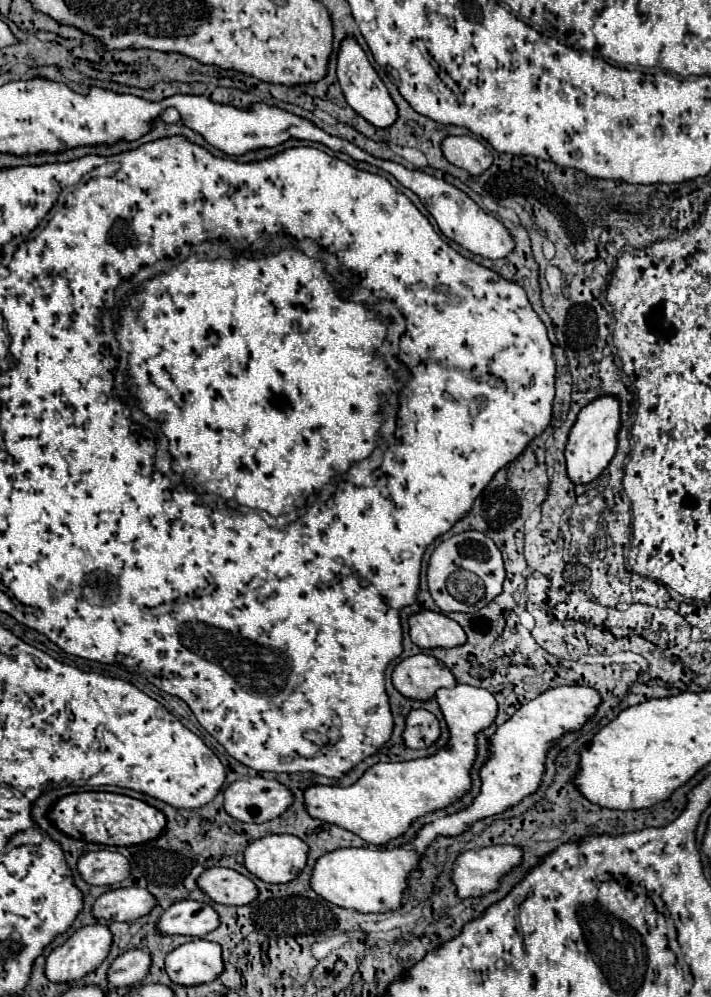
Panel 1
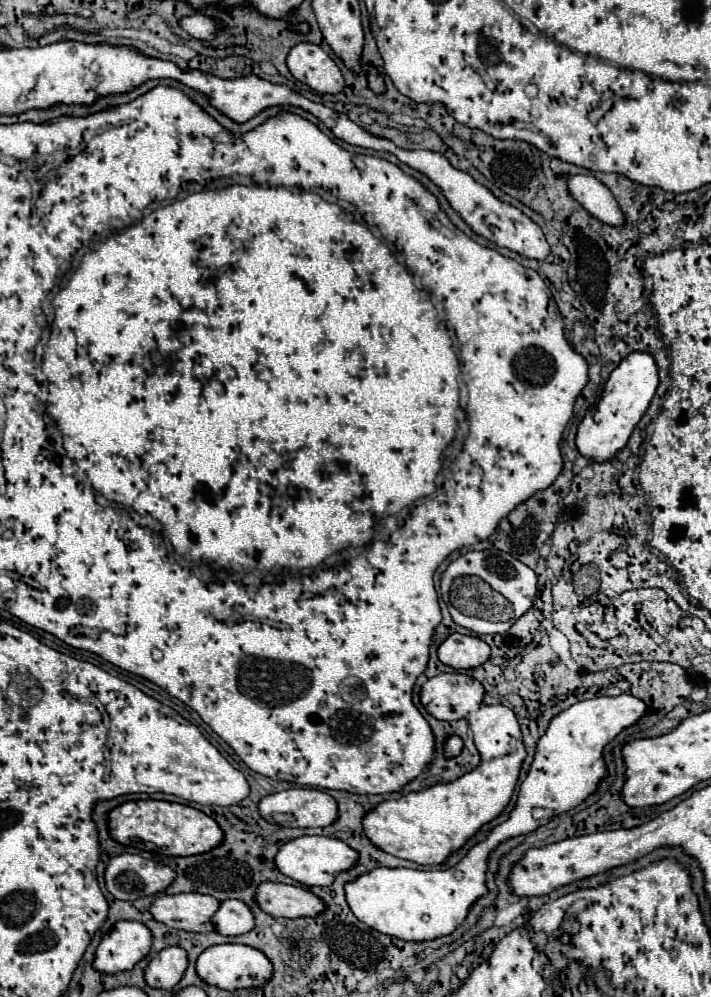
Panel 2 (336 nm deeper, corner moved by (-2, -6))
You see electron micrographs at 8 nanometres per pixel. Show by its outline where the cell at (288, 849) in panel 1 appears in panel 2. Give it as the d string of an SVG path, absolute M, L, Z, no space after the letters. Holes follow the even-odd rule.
M301 836L287 844L283 844L275 856L275 866L281 874L293 878L305 886L331 886L335 874L341 870L349 870L355 864L355 850L351 850L345 842L329 838L329 836Z

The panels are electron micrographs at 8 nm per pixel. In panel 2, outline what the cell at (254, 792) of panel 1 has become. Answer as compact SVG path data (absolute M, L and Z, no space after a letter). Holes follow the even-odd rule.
M291 788L265 796L259 802L259 814L267 822L275 822L275 814L291 814L291 822L281 826L289 828L309 828L309 826L329 826L337 818L335 800L315 788Z

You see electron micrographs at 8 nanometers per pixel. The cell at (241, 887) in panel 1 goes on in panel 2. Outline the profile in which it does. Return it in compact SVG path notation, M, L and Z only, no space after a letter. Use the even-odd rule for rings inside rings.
M261 882L253 898L263 912L275 918L299 918L323 912L323 902L319 902L311 890L305 890L301 886Z

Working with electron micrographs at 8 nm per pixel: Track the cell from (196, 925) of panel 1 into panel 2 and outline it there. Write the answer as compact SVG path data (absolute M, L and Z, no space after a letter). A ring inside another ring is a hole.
M239 900L221 902L211 922L215 924L215 932L219 932L221 936L239 936L255 926L251 910Z

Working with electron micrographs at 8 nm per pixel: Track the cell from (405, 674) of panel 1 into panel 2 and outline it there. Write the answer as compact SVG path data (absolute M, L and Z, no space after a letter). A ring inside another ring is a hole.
M443 672L421 686L419 700L433 718L459 720L481 706L483 686L467 674Z

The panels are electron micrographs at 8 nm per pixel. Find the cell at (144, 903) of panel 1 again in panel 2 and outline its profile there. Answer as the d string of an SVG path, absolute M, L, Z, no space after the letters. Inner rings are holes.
M165 894L153 900L149 906L151 916L177 930L191 930L191 932L211 932L213 922L211 914L219 908L219 900L205 896L205 894Z

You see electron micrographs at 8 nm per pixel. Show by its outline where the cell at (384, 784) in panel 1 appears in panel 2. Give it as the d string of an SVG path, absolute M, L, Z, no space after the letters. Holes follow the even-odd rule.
M501 704L481 706L469 712L467 722L473 730L481 764L449 784L435 784L419 792L409 792L399 800L385 800L367 812L363 816L363 830L377 848L425 866L443 864L453 850L459 850L485 822L499 816L507 806L519 780L521 762L527 756L519 722L515 714Z

